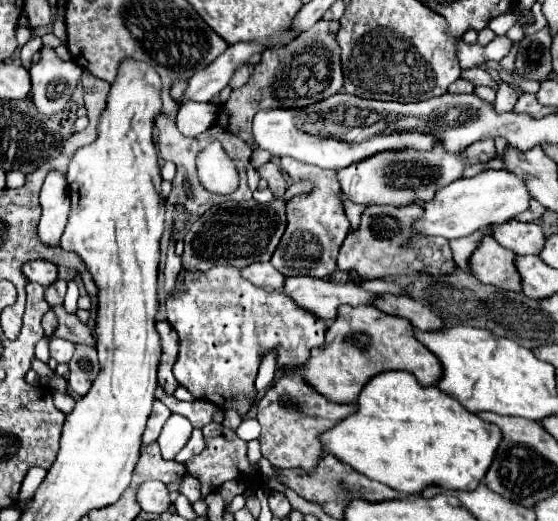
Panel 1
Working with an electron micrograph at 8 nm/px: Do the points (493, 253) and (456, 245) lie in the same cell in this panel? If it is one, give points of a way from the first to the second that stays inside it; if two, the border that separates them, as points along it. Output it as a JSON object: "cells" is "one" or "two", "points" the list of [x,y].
{"cells":"two","points":[[470,273],[468,261],[471,257],[471,254],[473,254],[474,249],[477,249],[477,246],[479,245],[479,240],[485,234],[491,235]]}

